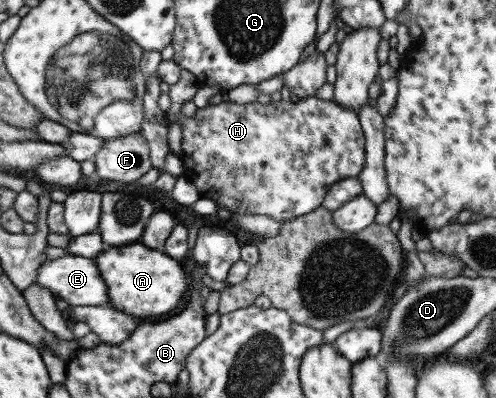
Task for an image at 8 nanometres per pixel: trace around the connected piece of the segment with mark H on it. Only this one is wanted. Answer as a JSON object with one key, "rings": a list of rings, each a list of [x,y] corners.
{"rings":[[[315,96],[298,99],[296,103],[280,100],[266,104],[257,101],[247,105],[226,101],[216,105],[206,104],[205,107],[197,109],[192,116],[179,114],[182,132],[182,154],[180,159],[185,165],[185,172],[182,176],[196,186],[202,198],[215,200],[221,207],[226,208],[231,213],[264,214],[264,216],[270,216],[279,223],[290,222],[294,218],[302,217],[304,214],[312,213],[314,209],[318,209],[318,206],[321,206],[324,201],[326,190],[329,190],[334,182],[354,179],[357,177],[358,172],[361,172],[362,166],[365,164],[365,136],[362,136],[358,119],[357,113],[338,106],[338,103],[334,100],[323,100]]]}

